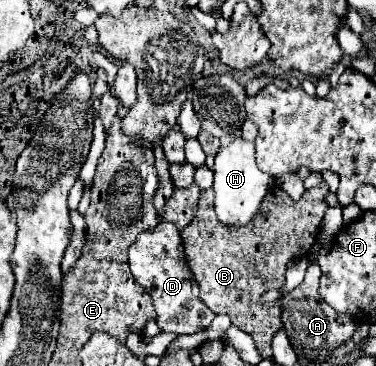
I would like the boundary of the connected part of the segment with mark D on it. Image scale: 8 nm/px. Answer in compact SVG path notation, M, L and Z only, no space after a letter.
M161 221L153 231L145 231L137 237L137 241L129 247L129 267L137 283L153 297L153 305L157 311L155 323L161 331L169 331L175 335L193 335L205 331L215 313L201 303L195 287L193 273L187 265L187 257L183 251L183 239L175 223Z

